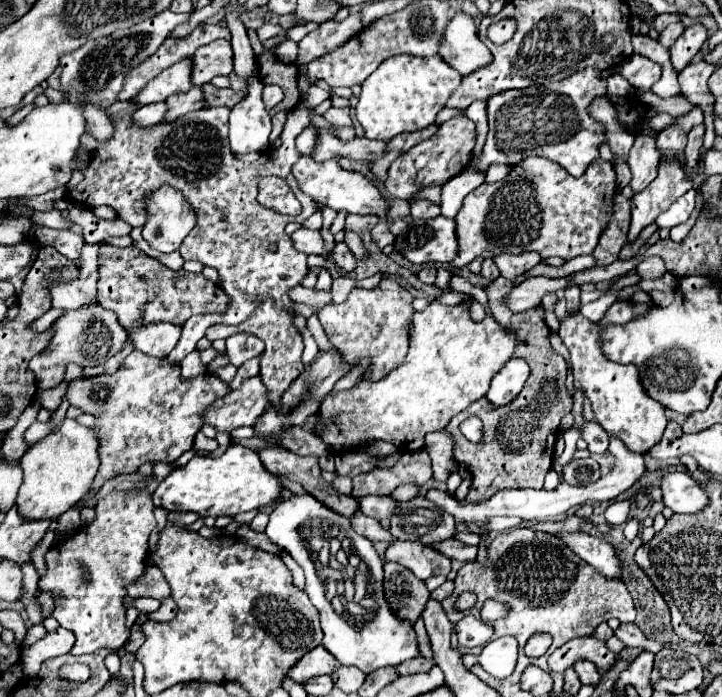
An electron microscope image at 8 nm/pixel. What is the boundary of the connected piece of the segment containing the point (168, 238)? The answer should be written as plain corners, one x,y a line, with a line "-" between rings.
162,187
146,199
146,223
142,237
152,249
172,253
194,229
196,215
186,197
172,187

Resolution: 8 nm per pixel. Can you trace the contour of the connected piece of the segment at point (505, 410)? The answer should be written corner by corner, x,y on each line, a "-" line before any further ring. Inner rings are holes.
498,277
484,287
490,303
490,311
500,325
506,325
516,331
518,345
516,357
526,357
532,373
526,381
524,389
516,399
506,407
490,407
490,401
484,397
472,403
466,411
454,415
446,425
446,433
454,439
454,459
458,463
466,463
472,475
472,487
468,493
468,501
484,501
502,489
542,489
546,473
552,469
554,443
558,437
558,425
566,413
572,409
572,397
566,387
566,361
558,355
550,345
550,329
544,321
544,307
532,307
524,313
512,313
506,305
506,295
514,289
514,281
506,277
-
476,415
484,423
484,435
480,443
470,443
458,431
462,419

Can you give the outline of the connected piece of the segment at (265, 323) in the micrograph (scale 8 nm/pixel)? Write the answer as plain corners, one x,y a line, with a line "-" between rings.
264,299
256,313
246,321
246,323
240,323
240,325
234,325
234,327
228,327
228,325
212,325
208,331
206,331
206,337
210,341
216,341
216,339
226,339
228,335
234,335
238,331
248,331
248,333
254,333
258,335
260,339
264,339
266,343
266,351
264,351
264,357
262,357
262,363
260,363
260,377
264,381
264,385
268,387
268,399
272,405
278,405
280,403
280,397
282,393
288,389
288,385
302,373
302,337
298,335
296,327
292,325
290,321
290,315
282,309
278,309
270,299

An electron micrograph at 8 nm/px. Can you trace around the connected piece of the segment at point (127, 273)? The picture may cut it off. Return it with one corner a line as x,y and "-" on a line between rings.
104,245
100,249
98,267
98,301
102,307
112,309
118,315
128,337
130,331
134,331
134,327
142,327
142,323
186,323
196,313
222,311
228,305
224,291
202,273
188,273
184,269
172,271
134,245
124,249

